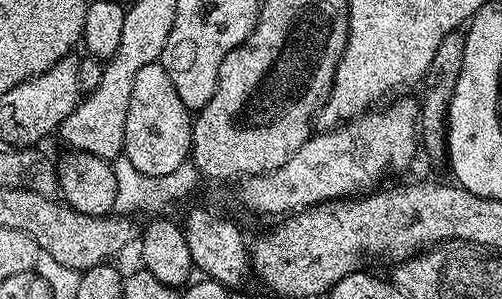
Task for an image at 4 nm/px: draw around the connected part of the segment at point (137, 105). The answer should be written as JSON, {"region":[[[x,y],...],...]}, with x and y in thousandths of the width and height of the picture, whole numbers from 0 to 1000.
{"region":[[[311,207],[287,221],[265,274],[265,318],[257,324],[257,381],[249,381],[249,475],[245,522],[281,582],[327,589],[353,555],[375,545],[380,515],[380,421],[384,375],[361,341],[345,261]]]}

